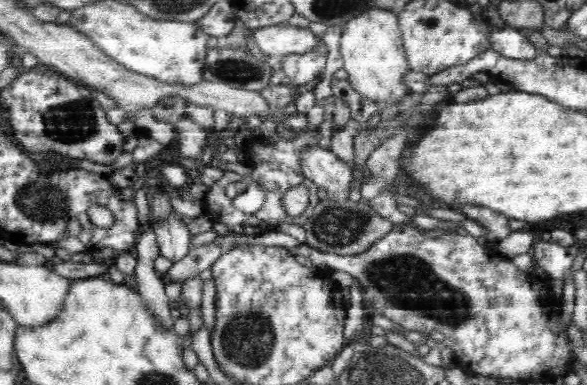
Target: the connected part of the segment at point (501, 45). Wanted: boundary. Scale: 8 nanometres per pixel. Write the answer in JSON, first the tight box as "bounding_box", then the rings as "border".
{"bounding_box":[490,25,540,60],"border":[[[504,25],[502,28],[494,28],[490,49],[516,60],[532,60],[540,52],[520,30]]]}

